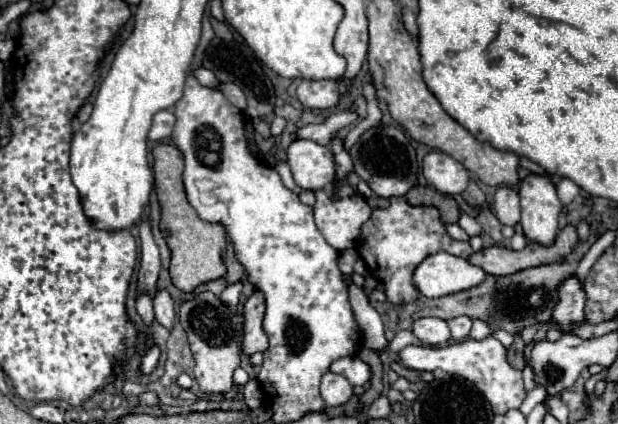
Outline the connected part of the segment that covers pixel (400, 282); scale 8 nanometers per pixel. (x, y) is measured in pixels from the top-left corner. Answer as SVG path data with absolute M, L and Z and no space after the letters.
M391 198L389 208L373 210L371 218L363 224L357 250L367 264L367 270L373 278L383 282L387 300L391 304L409 304L415 302L419 290L413 284L413 270L423 262L423 258L445 250L449 254L469 258L473 254L469 242L453 240L445 224L439 218L437 208L433 206L409 206L405 198Z

